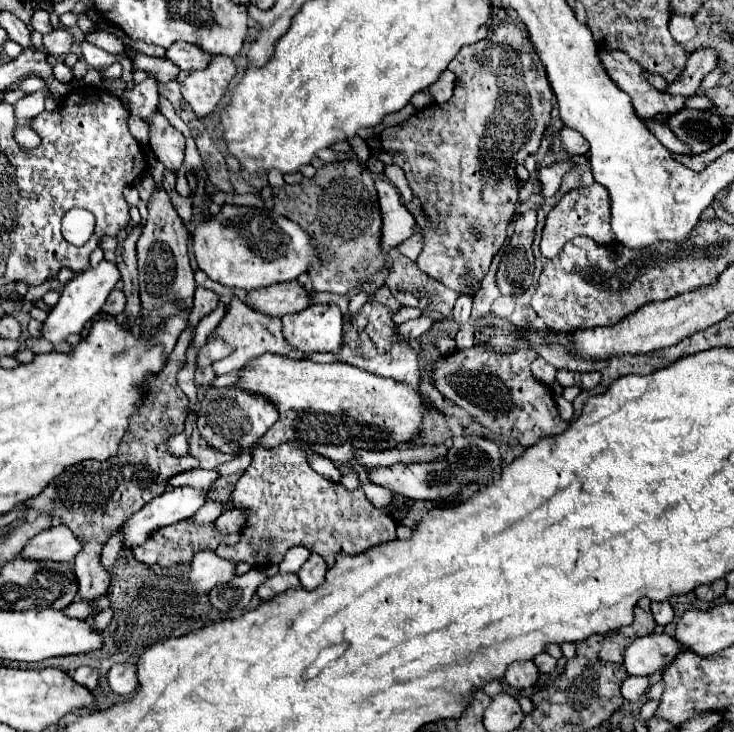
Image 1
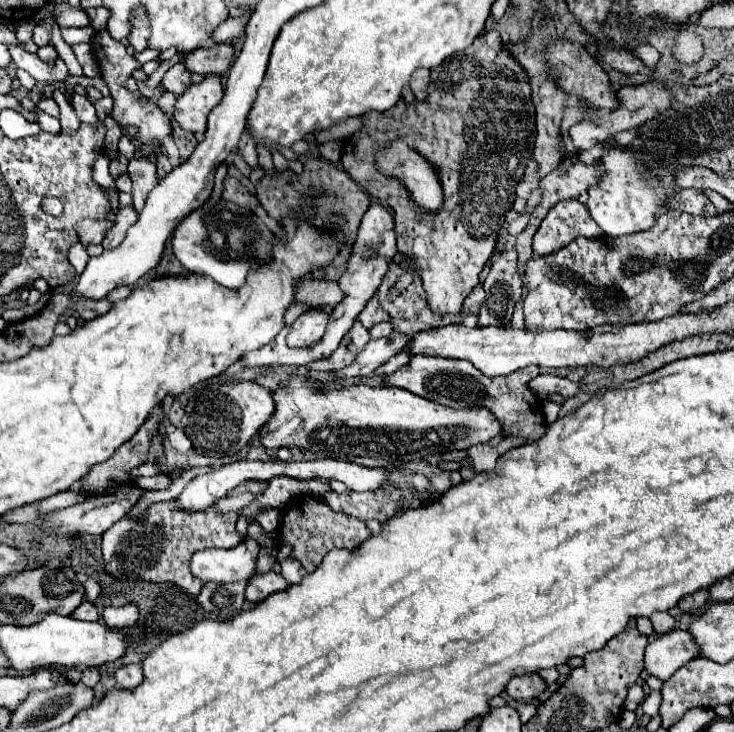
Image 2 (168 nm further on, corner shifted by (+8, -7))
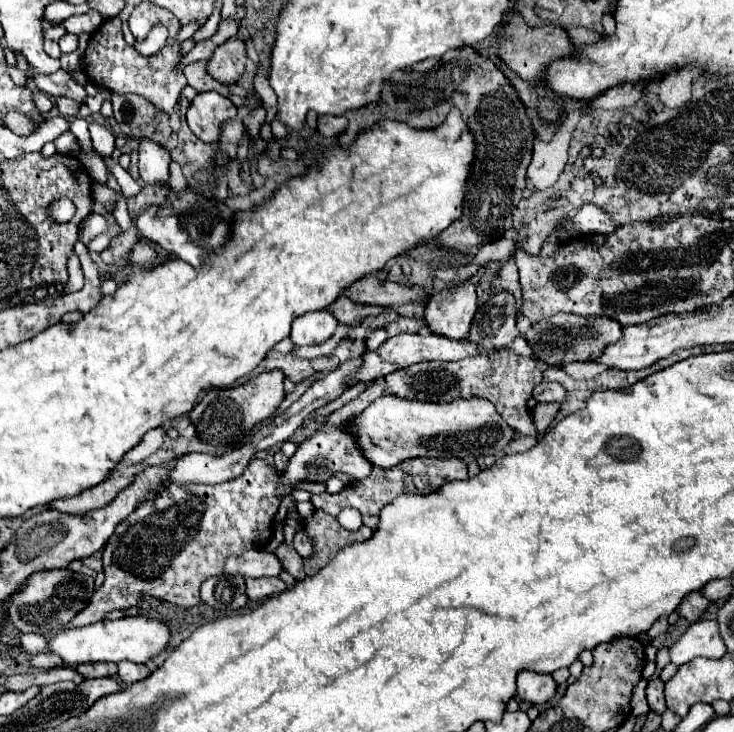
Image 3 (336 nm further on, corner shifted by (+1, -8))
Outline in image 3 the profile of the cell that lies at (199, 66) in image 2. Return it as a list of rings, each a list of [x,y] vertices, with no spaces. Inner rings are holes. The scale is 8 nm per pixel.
[[[234,38],[216,48],[208,60],[208,74],[226,86],[238,84],[246,72],[246,62],[246,42]]]

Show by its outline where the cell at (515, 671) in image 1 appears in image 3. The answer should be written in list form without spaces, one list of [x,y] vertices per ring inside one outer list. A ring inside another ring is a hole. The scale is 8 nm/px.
[[[524,670],[518,674],[518,698],[530,704],[544,704],[556,694],[556,682],[550,674]]]

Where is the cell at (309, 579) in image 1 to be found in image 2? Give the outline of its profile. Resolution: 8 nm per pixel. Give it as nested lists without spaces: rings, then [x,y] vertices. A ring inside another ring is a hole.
[[[287,557],[285,561],[281,561],[281,575],[289,581],[289,583],[301,583],[301,579],[307,575],[307,571],[303,569],[303,565],[291,557]]]

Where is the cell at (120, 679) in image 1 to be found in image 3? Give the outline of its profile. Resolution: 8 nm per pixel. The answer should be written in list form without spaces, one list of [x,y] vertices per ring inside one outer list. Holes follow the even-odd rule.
[[[120,662],[118,664],[118,676],[120,676],[120,680],[124,682],[124,684],[134,684],[134,682],[138,682],[138,680],[144,680],[148,674],[150,674],[150,670],[144,666],[144,664],[134,664],[134,662]]]

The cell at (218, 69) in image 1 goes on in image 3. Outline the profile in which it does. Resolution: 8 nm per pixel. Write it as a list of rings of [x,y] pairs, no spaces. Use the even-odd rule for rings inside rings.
[[[204,92],[196,94],[186,112],[186,118],[196,138],[216,144],[220,142],[222,124],[236,118],[236,106],[218,92]]]

